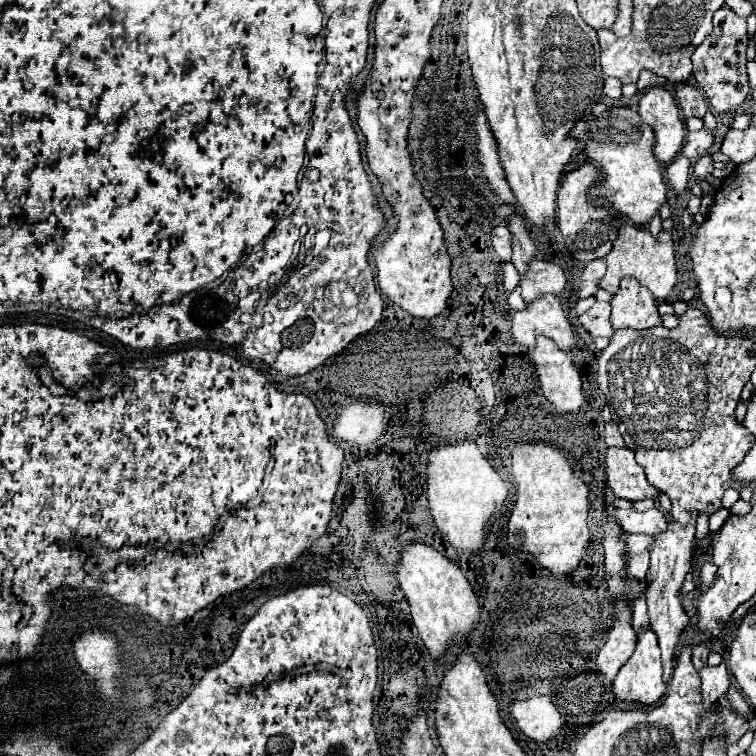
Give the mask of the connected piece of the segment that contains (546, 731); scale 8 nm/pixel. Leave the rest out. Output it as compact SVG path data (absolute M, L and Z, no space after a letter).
M545 694L513 702L511 716L515 718L519 730L533 740L551 740L563 726L563 714Z

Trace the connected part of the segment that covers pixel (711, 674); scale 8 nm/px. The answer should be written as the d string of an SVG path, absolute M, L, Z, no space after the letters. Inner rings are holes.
M721 660L721 664L717 664L713 668L711 666L703 666L699 674L701 674L703 698L707 698L707 704L717 702L729 690L729 686L731 686L725 660Z

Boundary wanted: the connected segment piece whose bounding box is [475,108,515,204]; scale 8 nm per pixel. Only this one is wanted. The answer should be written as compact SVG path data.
M483 108L475 116L475 130L477 130L477 136L479 136L477 150L479 150L479 162L481 162L481 168L483 168L483 176L489 180L489 184L501 196L503 202L507 202L507 204L515 202L515 196L513 196L511 188L507 186L501 162L499 162L499 154L495 150L495 140L493 140L489 126L487 126L487 118L485 118Z

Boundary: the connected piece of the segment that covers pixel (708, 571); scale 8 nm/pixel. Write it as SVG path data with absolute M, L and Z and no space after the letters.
M705 562L704 564L706 565L701 567L700 579L702 581L703 589L708 589L714 581L717 567L715 565L708 565L713 564L712 562Z

